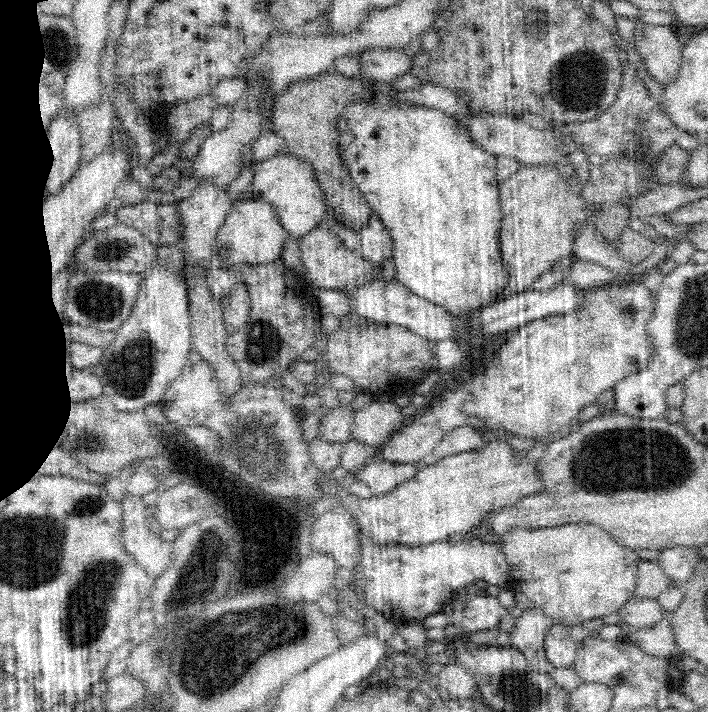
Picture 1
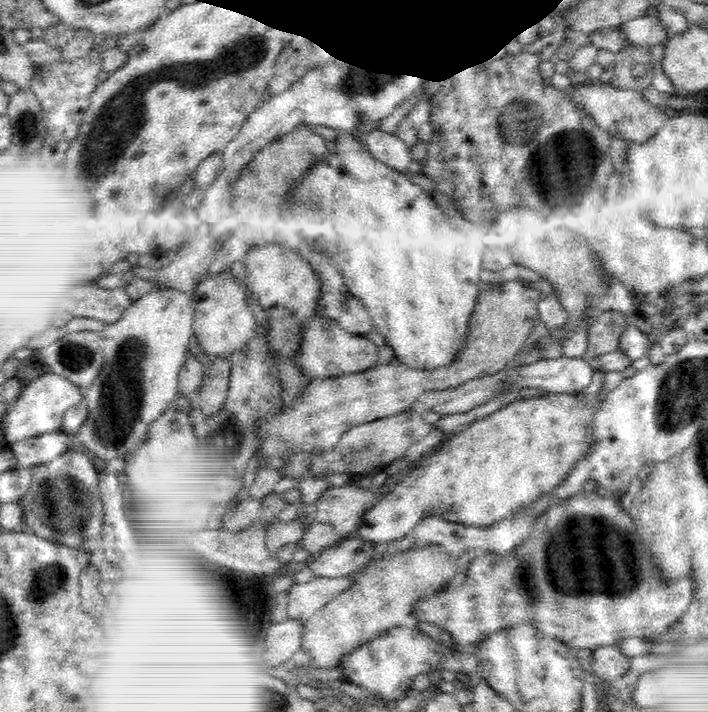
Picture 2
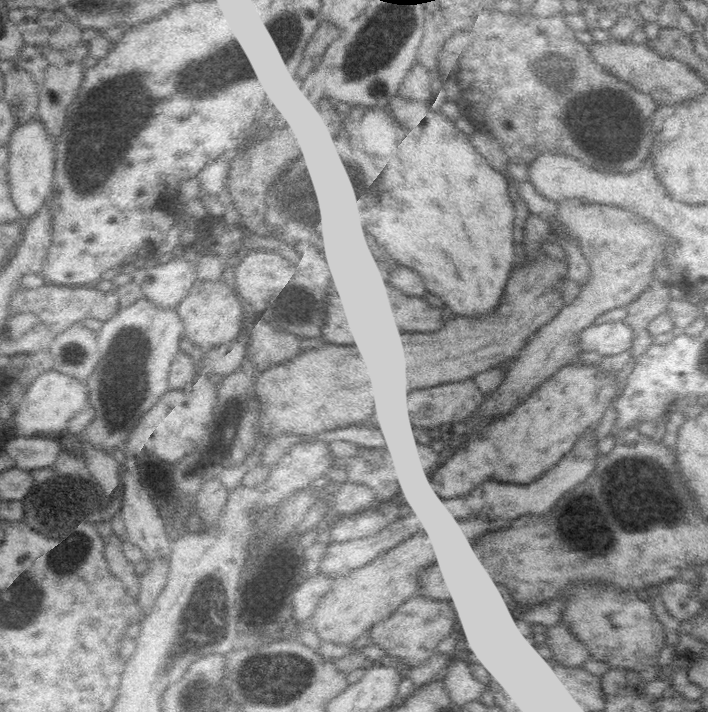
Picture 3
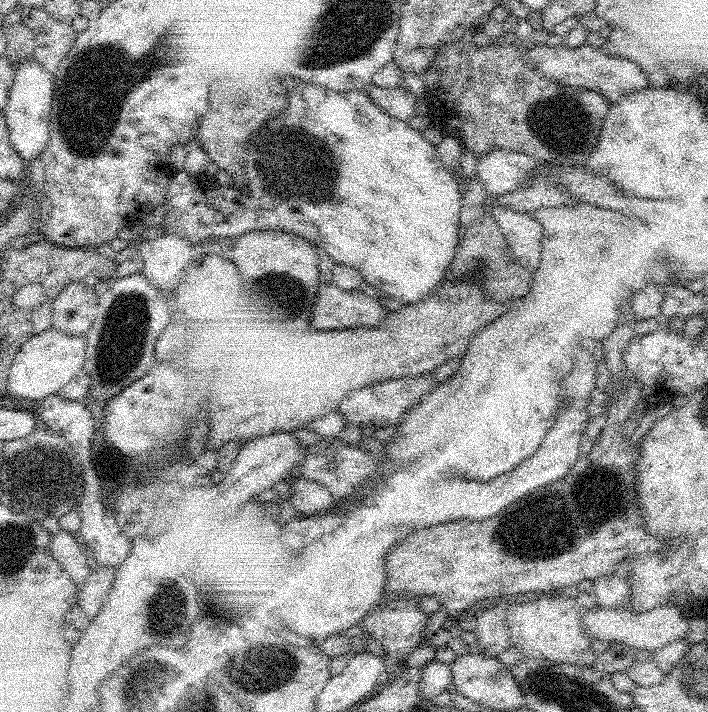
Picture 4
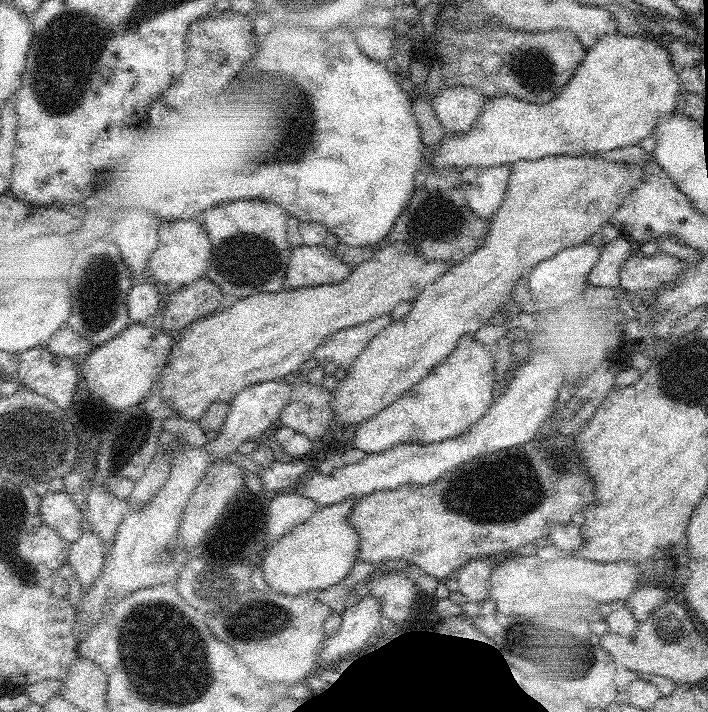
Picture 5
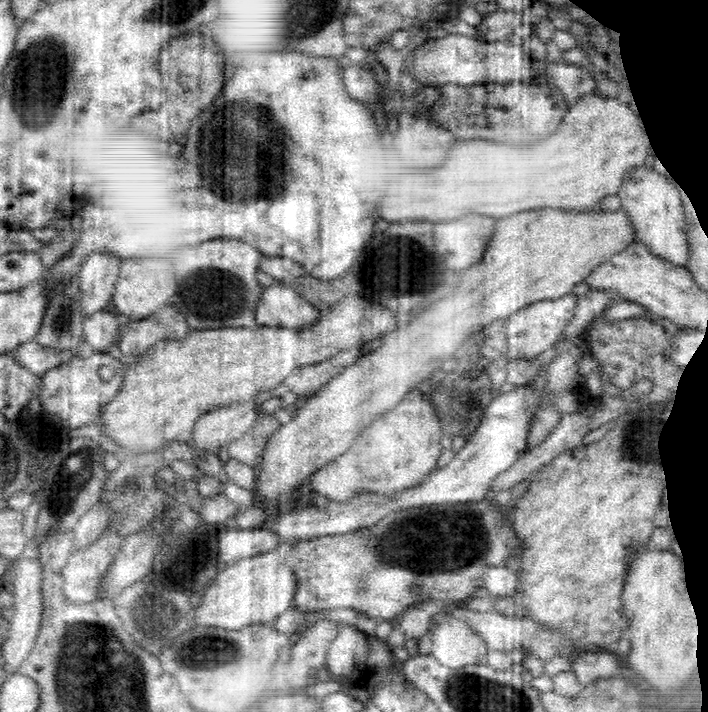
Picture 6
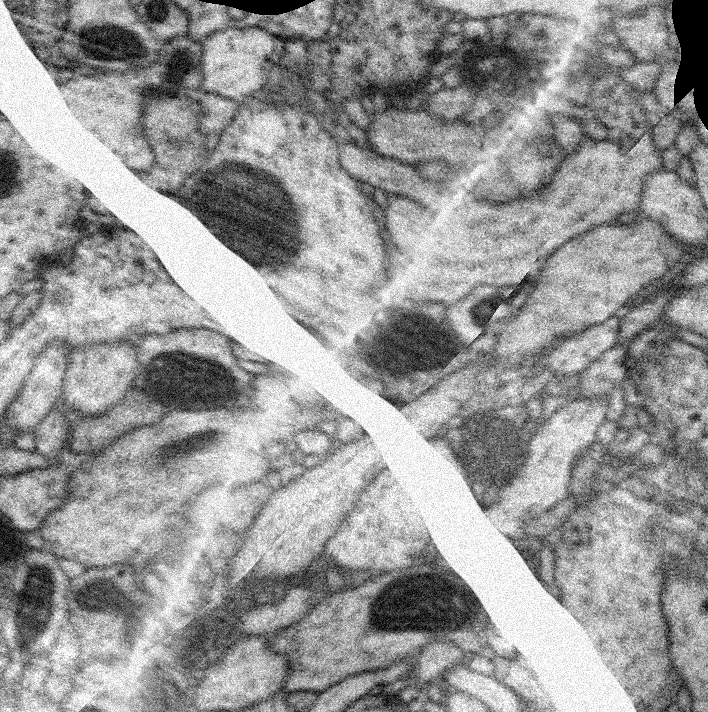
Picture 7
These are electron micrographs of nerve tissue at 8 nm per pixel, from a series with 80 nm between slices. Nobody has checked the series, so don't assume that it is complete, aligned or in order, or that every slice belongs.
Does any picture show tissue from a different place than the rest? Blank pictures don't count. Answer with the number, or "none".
none

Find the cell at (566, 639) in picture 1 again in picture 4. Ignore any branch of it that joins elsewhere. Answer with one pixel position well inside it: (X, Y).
(491, 685)

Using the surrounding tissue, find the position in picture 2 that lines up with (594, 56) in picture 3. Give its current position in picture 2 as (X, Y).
(558, 101)

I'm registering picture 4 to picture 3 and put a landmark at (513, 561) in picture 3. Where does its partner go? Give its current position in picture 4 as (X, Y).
(455, 559)

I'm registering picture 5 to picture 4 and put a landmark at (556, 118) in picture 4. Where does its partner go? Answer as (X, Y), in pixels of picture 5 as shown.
(525, 60)

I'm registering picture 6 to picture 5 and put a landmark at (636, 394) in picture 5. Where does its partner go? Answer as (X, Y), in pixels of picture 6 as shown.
(589, 452)

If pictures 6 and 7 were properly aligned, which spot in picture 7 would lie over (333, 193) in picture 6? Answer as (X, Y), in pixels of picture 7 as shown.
(340, 271)

